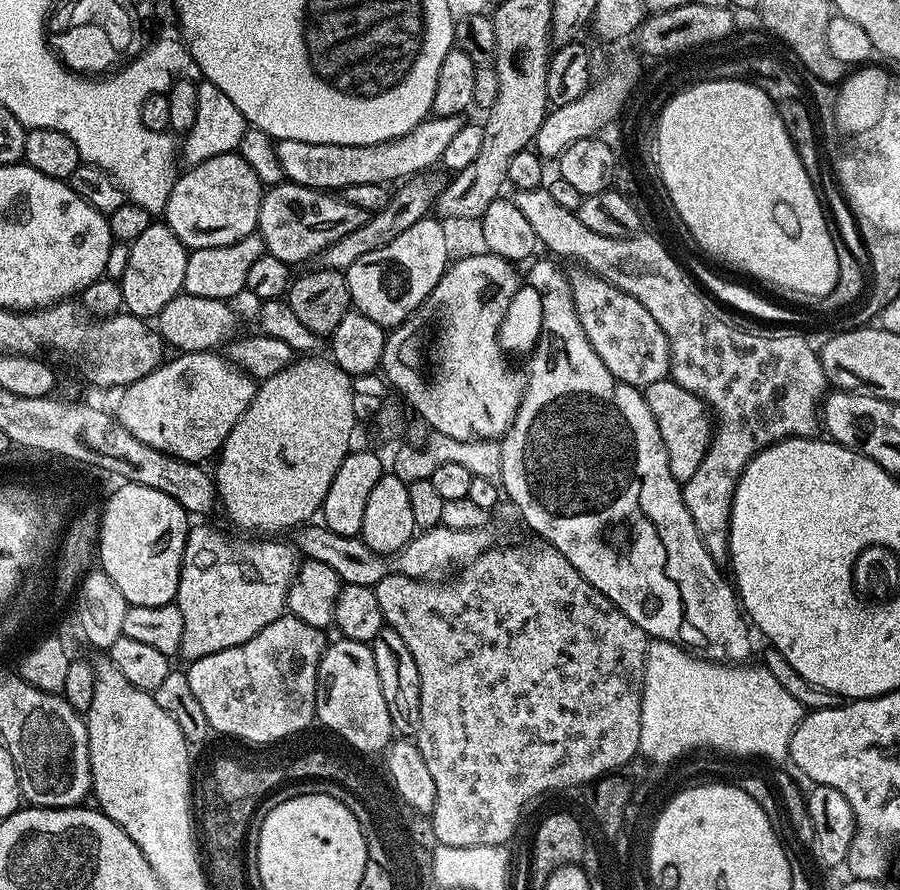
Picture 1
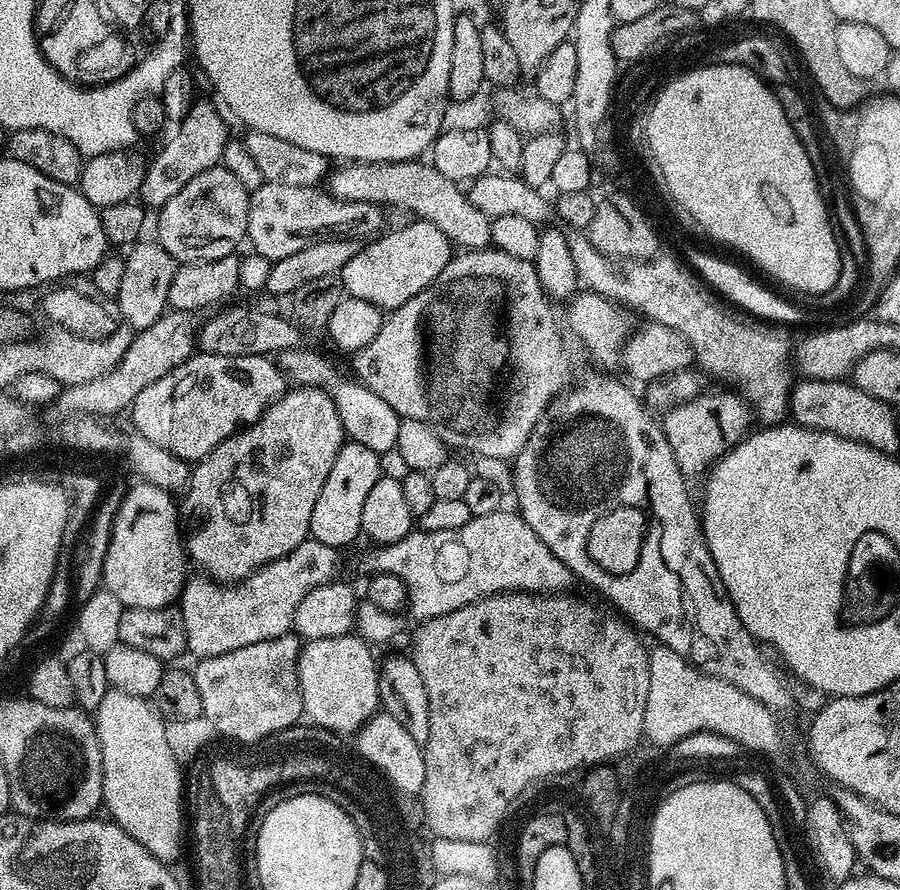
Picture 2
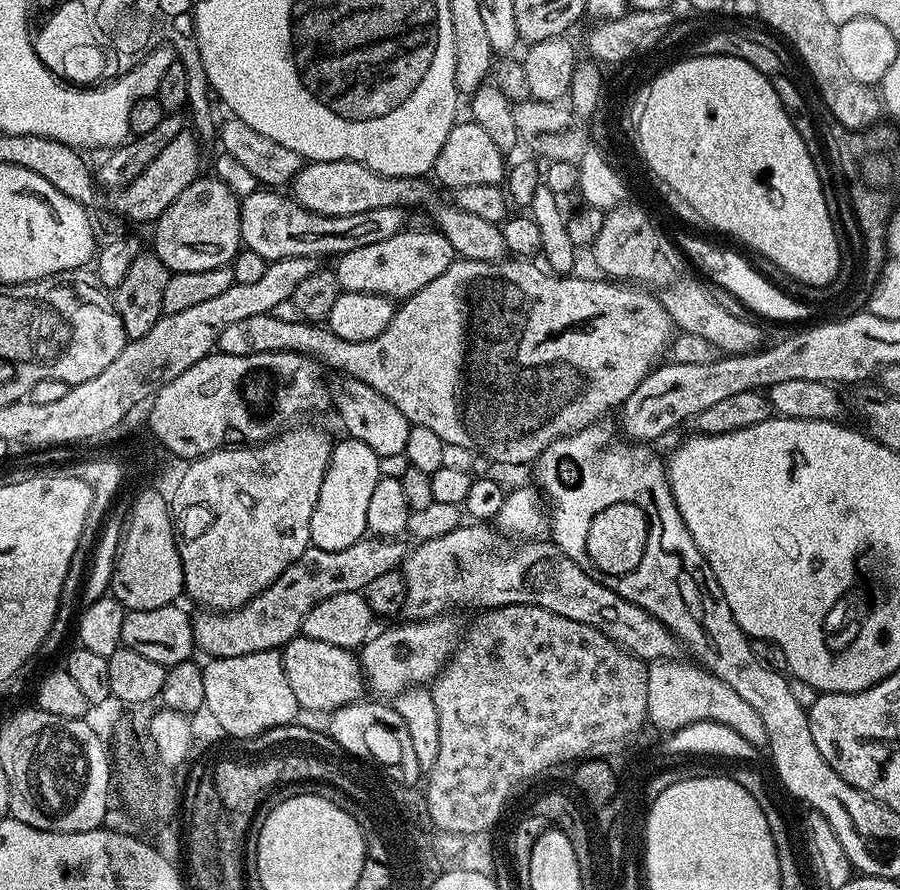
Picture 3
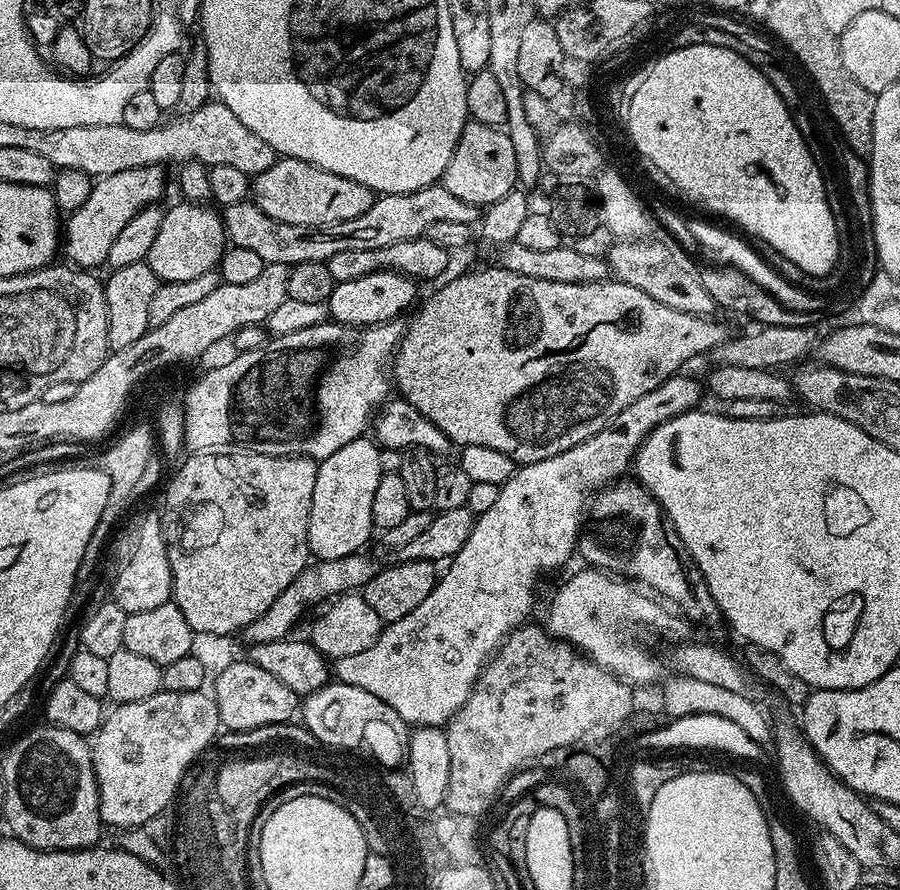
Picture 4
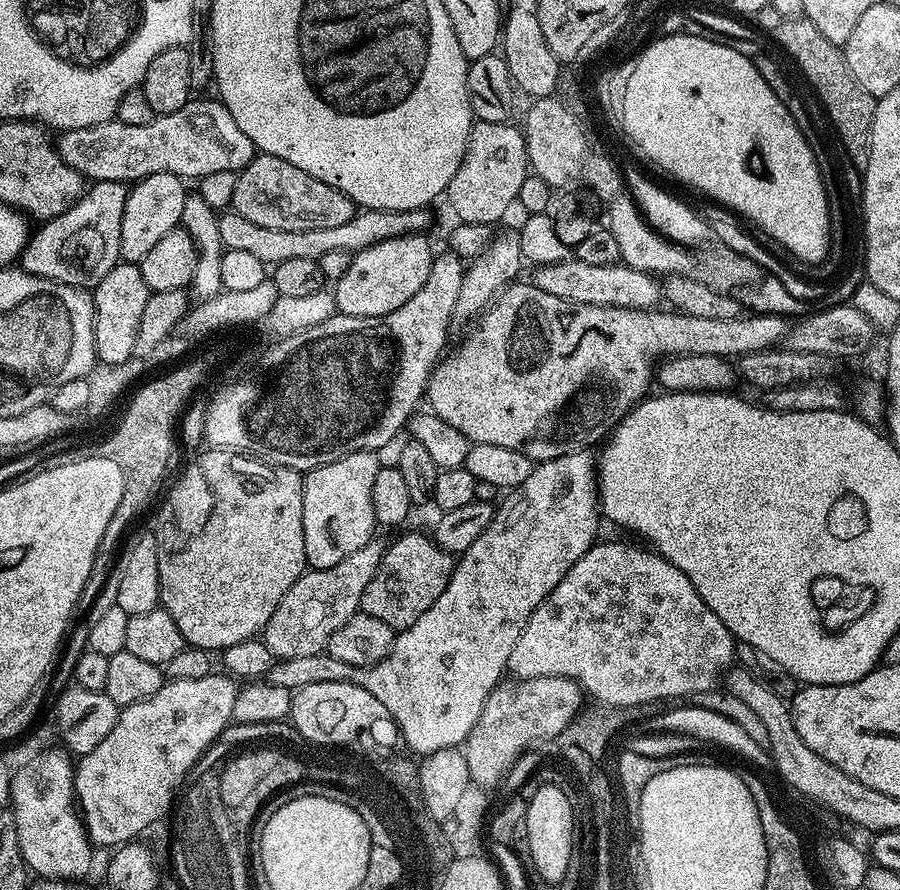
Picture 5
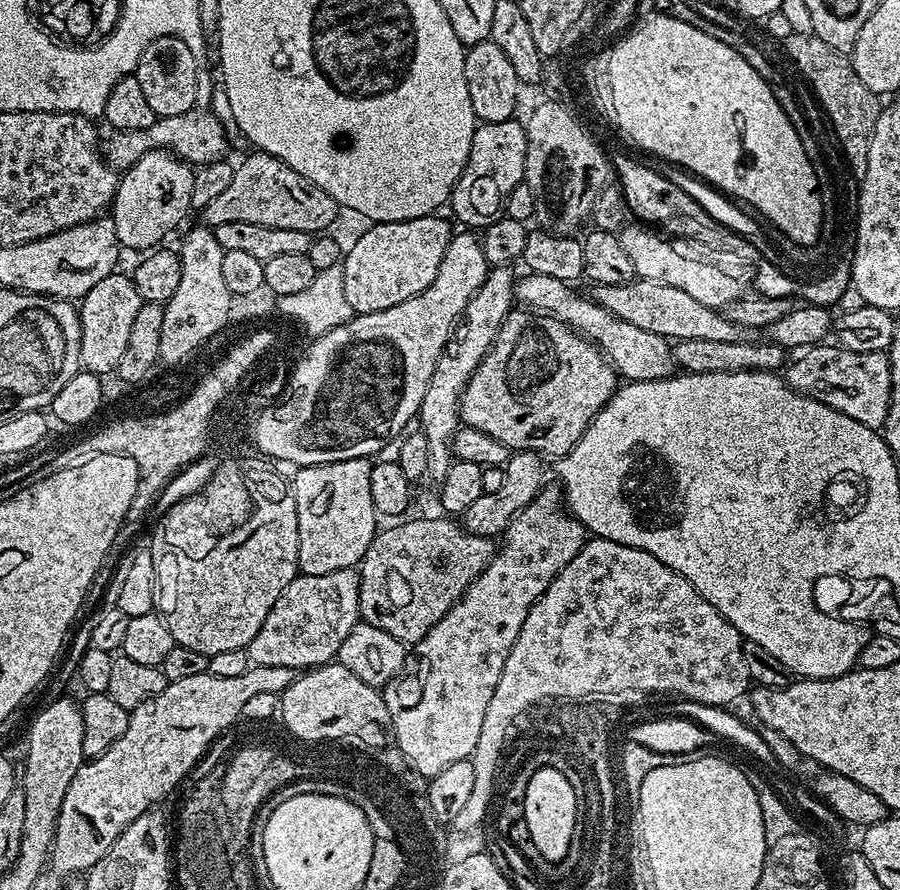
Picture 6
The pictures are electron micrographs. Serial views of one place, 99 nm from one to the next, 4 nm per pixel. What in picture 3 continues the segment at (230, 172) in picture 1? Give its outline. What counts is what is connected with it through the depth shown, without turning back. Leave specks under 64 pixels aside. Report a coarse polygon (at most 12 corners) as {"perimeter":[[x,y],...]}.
{"perimeter":[[196,179],[155,221],[169,273],[231,265],[240,202]]}

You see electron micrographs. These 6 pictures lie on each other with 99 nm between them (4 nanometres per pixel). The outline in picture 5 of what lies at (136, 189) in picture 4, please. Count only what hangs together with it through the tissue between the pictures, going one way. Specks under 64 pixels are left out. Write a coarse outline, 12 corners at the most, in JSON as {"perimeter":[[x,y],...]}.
{"perimeter":[[97,180],[31,233],[18,261],[95,289],[121,259],[128,188]]}

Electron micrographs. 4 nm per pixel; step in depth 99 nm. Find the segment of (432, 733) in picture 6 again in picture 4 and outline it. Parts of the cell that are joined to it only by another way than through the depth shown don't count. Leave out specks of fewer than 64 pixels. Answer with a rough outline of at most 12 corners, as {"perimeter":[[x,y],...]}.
{"perimeter":[[702,384],[521,464],[422,602],[334,662],[438,728],[578,548],[584,499]]}

